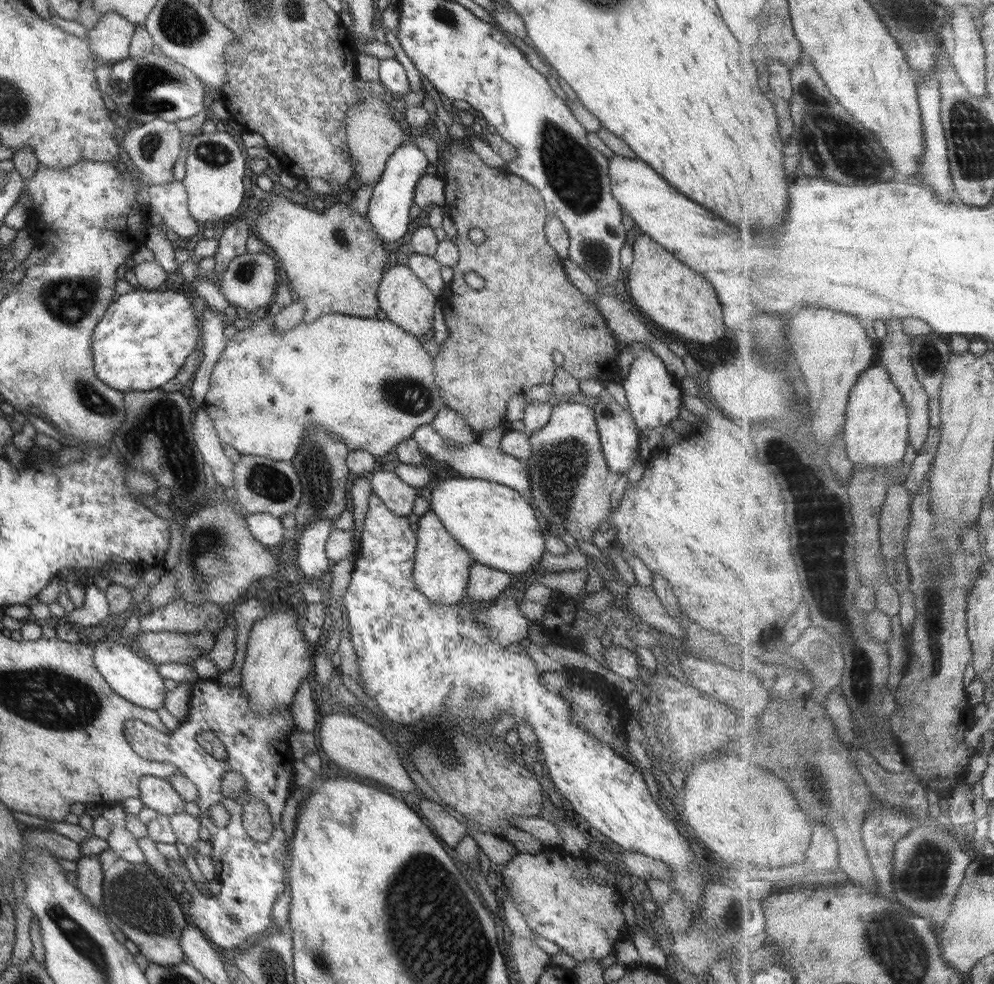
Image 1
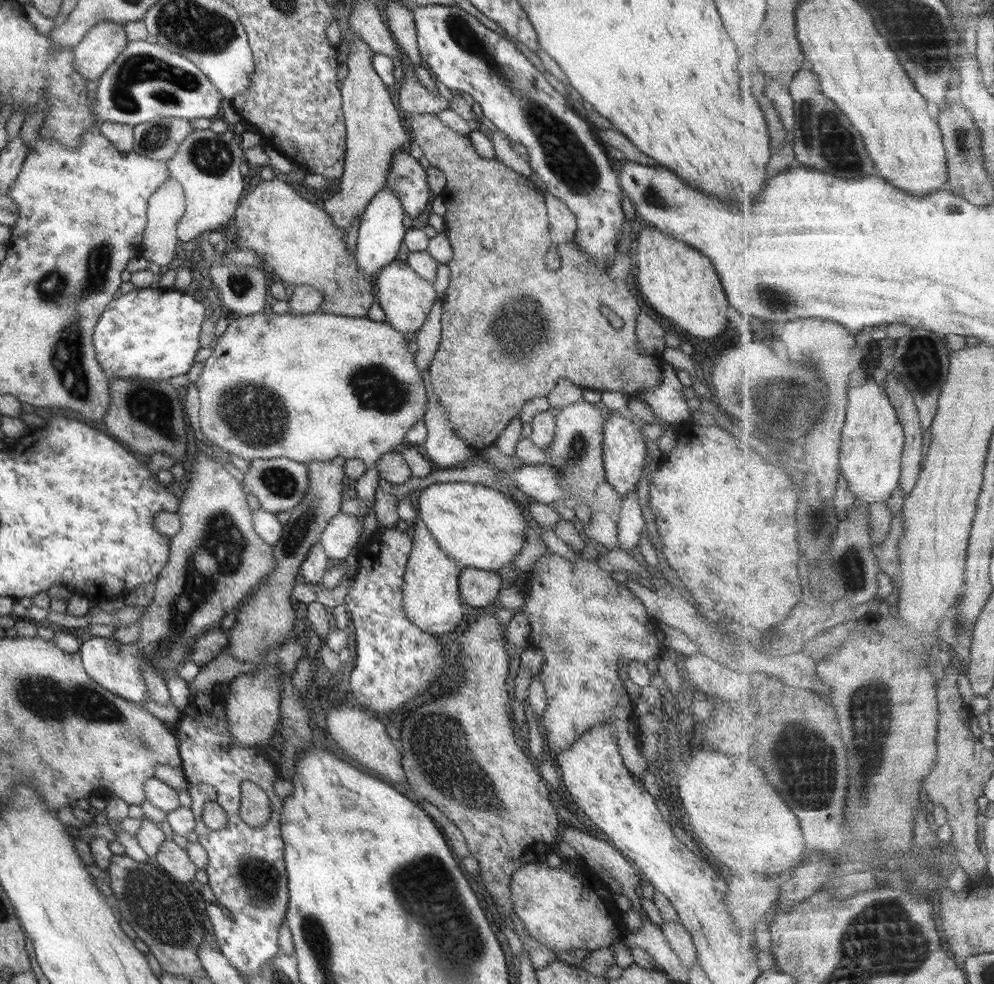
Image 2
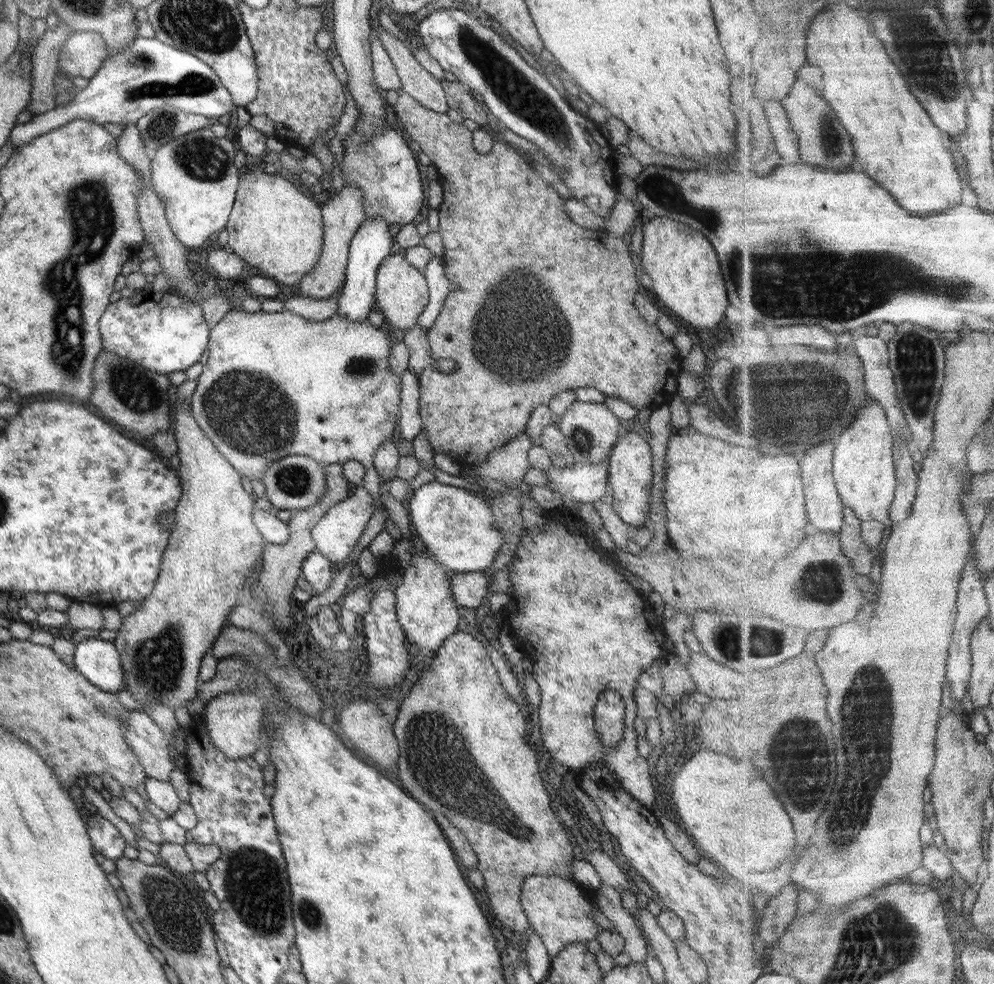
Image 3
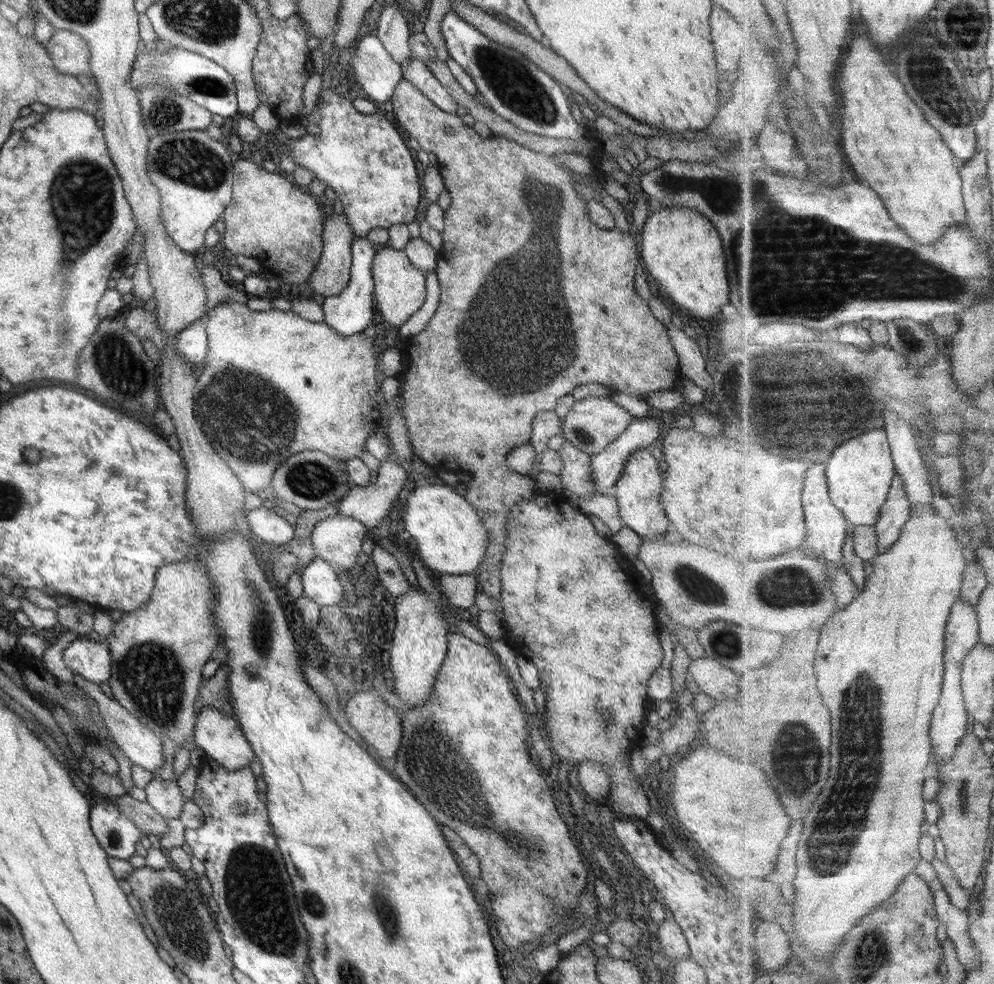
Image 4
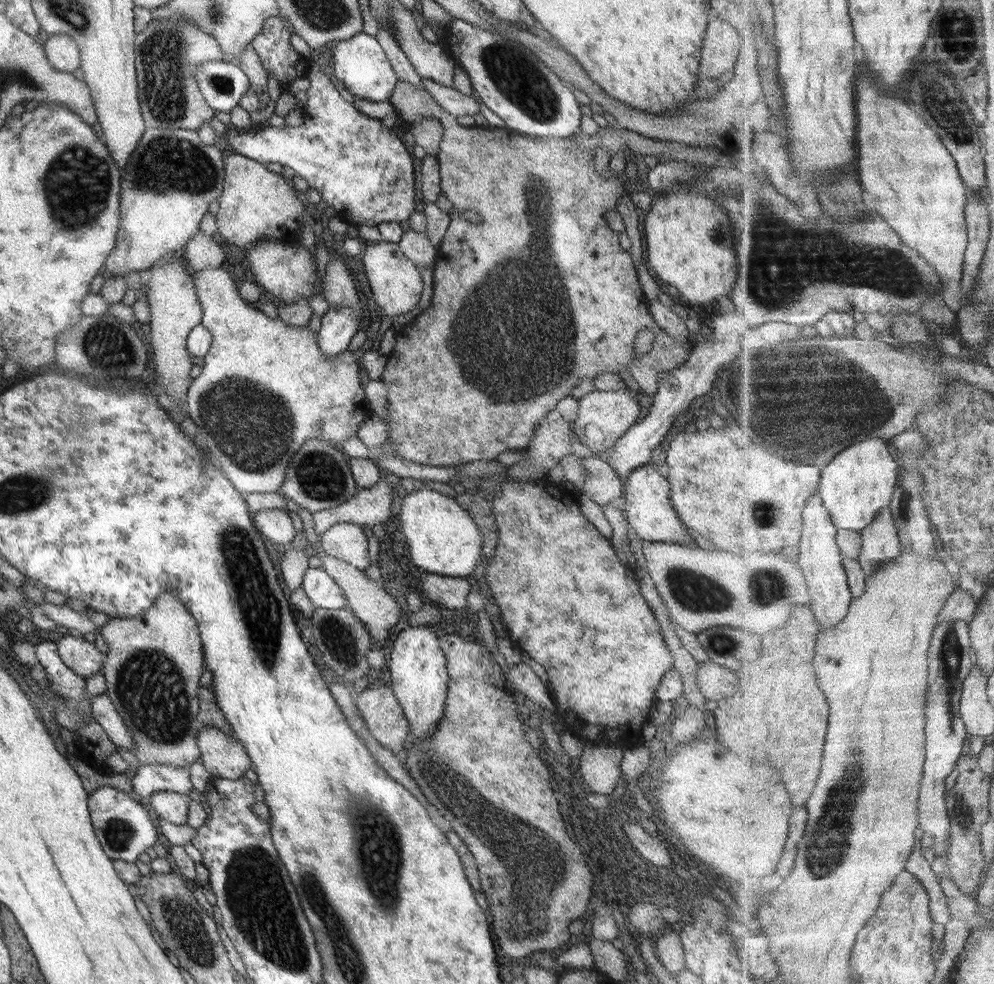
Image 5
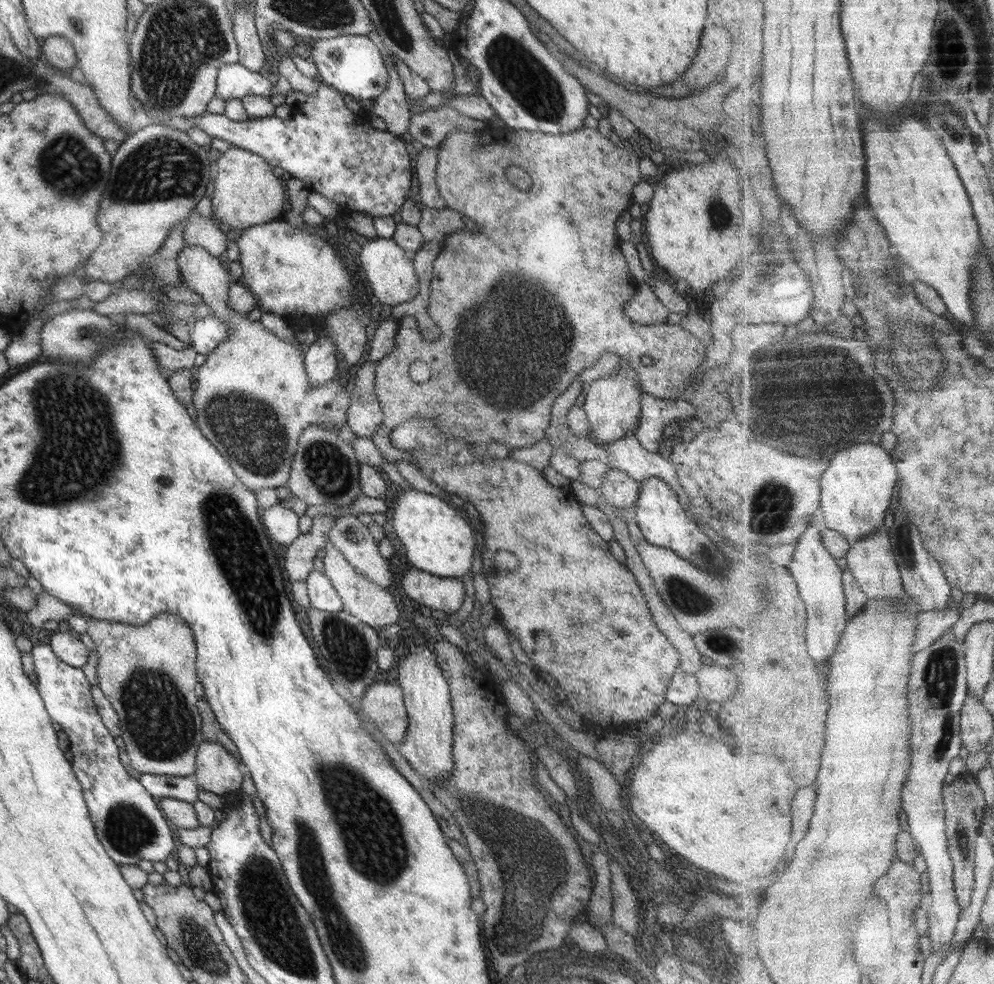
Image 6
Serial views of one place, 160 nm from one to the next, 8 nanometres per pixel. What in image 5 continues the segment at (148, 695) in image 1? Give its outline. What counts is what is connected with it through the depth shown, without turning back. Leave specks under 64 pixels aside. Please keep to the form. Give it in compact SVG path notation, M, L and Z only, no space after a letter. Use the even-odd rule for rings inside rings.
M69 634L63 635L56 641L56 651L61 662L71 672L86 679L100 672L104 662L104 655L93 643Z

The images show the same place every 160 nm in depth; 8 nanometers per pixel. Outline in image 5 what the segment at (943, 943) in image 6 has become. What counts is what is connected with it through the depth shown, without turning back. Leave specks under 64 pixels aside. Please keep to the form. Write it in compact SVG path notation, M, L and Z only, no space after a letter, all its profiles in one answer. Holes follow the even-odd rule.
M954 620L940 622L934 632L934 640L930 646L930 688L927 692L927 723L926 723L926 762L924 766L924 777L922 780L922 790L919 797L919 818L920 818L920 833L929 834L931 848L935 850L936 855L945 863L944 872L946 875L948 868L948 846L950 836L950 815L948 814L948 806L946 803L946 794L948 793L945 786L945 778L956 770L959 760L962 758L965 748L965 738L970 734L967 732L965 723L960 712L960 702L962 699L962 690L964 682L969 676L971 669L975 665L975 650L971 642L970 625L964 620Z

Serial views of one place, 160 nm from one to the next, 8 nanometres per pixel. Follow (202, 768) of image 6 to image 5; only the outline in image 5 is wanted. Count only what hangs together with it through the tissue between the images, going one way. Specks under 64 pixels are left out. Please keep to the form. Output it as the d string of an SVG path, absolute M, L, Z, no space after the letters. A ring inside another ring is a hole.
M202 728L196 745L200 752L198 762L205 768L209 778L241 778L251 766L243 746L217 728Z

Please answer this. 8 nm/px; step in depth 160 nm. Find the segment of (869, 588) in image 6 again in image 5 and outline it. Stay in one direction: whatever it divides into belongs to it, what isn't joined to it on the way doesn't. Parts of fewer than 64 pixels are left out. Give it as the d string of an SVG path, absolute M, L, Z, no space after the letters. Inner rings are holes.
M890 506L882 508L861 534L863 546L858 561L867 575L872 575L886 560L904 553Z

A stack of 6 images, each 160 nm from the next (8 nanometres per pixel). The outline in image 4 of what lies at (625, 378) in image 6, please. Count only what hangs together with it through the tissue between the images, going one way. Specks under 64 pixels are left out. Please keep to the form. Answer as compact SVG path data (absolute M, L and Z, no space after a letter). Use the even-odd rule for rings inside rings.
M589 396L583 400L574 401L573 406L561 419L560 433L565 441L570 442L577 450L590 456L601 452L613 442L633 418L625 409L613 403L611 397Z

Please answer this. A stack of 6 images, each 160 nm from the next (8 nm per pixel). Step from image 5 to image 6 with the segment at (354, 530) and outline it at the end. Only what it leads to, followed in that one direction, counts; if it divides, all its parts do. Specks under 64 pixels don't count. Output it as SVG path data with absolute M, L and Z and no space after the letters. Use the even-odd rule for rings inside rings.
M343 532L327 534L329 542L336 548L343 558L363 576L371 582L378 584L381 588L387 588L390 584L390 573L387 569L386 559L379 555L377 545L373 543L370 536L361 536L357 532L357 542L349 542Z

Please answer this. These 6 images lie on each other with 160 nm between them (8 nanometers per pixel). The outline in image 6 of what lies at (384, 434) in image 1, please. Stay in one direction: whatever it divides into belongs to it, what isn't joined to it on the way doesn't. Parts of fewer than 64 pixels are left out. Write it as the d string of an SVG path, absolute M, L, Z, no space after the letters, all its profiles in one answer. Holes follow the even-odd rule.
M183 244L182 250L176 256L176 264L178 266L178 271L181 274L184 286L191 289L195 294L201 297L203 303L205 303L209 308L211 314L215 318L220 318L222 322L226 324L226 337L219 342L211 354L207 354L205 362L201 364L198 368L194 368L193 377L193 389L192 389L192 405L195 409L195 421L194 424L202 432L202 435L209 441L209 444L227 460L227 464L231 467L234 475L239 479L239 482L247 489L247 491L255 492L260 490L260 488L275 488L277 486L285 486L288 481L290 462L292 461L292 456L296 451L296 444L299 435L310 426L322 426L327 427L333 431L337 431L340 426L346 423L347 420L347 409L352 406L350 402L350 396L345 388L341 385L337 375L333 375L331 380L328 380L322 385L315 386L310 383L307 378L305 367L303 367L303 356L301 350L295 348L293 343L287 342L285 339L277 338L274 334L271 334L259 321L252 321L247 317L247 315L242 315L236 313L227 304L227 291L229 291L229 286L232 283L232 278L228 275L228 270L226 265L220 264L220 258L211 257L205 250L201 247L193 247L193 245Z

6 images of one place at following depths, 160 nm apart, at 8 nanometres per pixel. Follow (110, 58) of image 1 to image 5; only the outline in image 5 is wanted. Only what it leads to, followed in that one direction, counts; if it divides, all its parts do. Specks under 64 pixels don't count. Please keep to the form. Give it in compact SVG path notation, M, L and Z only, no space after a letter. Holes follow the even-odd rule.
M66 34L48 35L43 48L47 60L55 70L71 73L80 66L78 46Z

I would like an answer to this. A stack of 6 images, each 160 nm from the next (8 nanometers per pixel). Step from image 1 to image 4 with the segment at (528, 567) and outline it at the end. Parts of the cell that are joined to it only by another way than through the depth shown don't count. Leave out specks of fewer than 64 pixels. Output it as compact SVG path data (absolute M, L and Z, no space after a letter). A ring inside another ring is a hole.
M417 482L405 500L404 513L404 530L415 540L416 554L419 554L419 559L425 567L447 575L469 575L475 572L487 548L486 528L472 509L471 503L465 502L463 497L454 492L453 487Z

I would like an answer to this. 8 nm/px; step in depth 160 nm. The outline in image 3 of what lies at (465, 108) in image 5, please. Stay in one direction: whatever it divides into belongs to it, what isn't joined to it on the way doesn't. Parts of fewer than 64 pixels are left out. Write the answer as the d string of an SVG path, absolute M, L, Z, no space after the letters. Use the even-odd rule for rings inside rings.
M372 29L382 49L388 54L396 75L400 80L400 90L408 94L423 108L445 113L448 109L440 82L423 69L407 49L406 43L389 35L383 29Z

